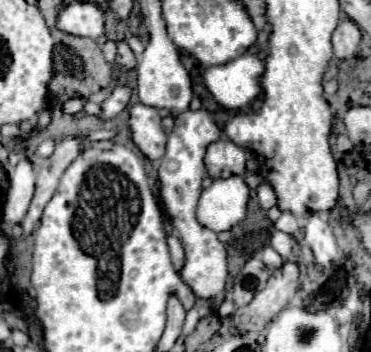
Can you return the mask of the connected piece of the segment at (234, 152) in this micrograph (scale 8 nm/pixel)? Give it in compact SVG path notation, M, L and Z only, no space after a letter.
M218 139L216 143L208 145L204 165L212 179L244 175L246 153L230 139Z

